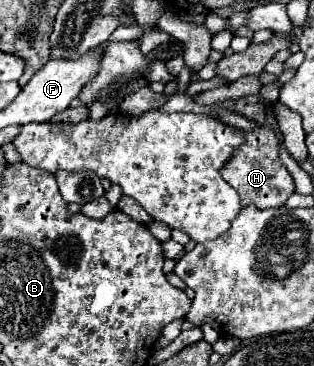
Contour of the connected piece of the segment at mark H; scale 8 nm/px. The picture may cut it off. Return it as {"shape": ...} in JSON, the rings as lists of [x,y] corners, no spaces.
{"shape":[[[255,127],[255,131],[245,133],[245,143],[235,151],[235,155],[227,161],[221,175],[223,179],[237,191],[241,205],[255,205],[259,209],[273,209],[285,205],[287,197],[295,191],[293,179],[289,171],[279,161],[279,141],[271,129]]]}

